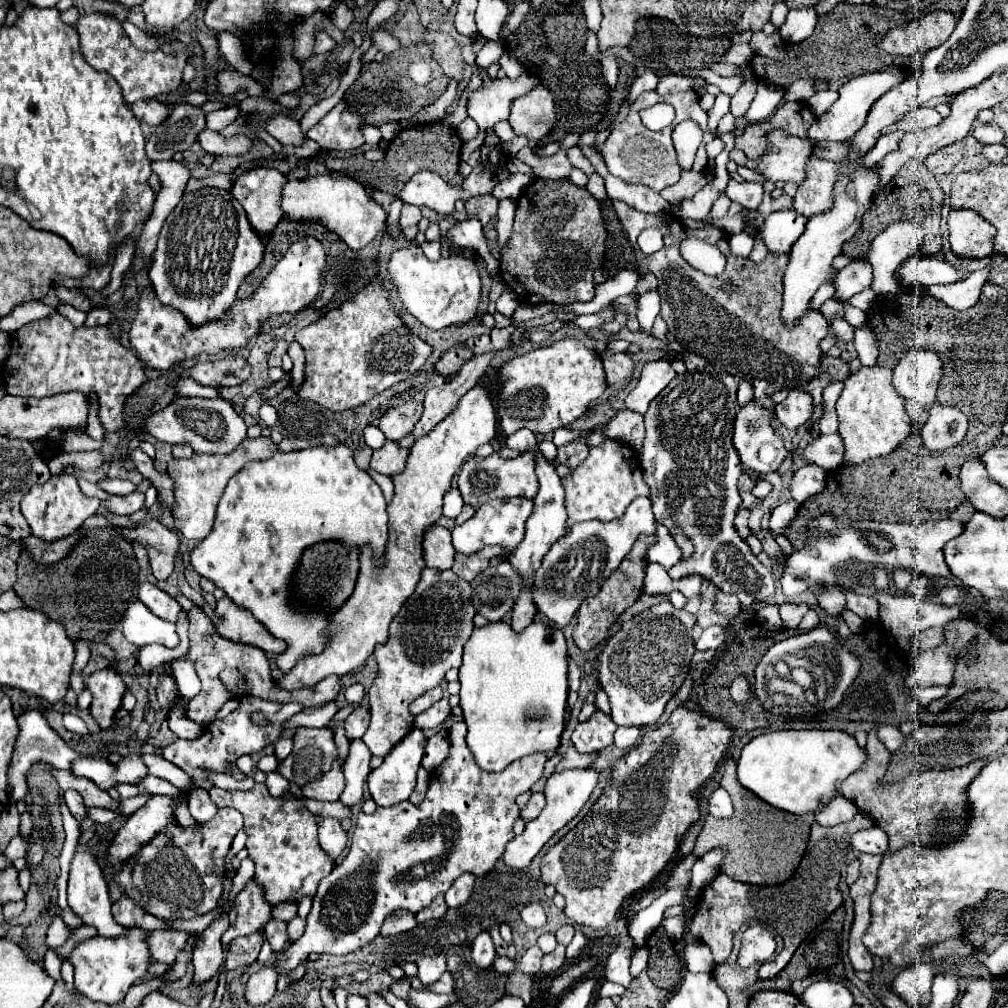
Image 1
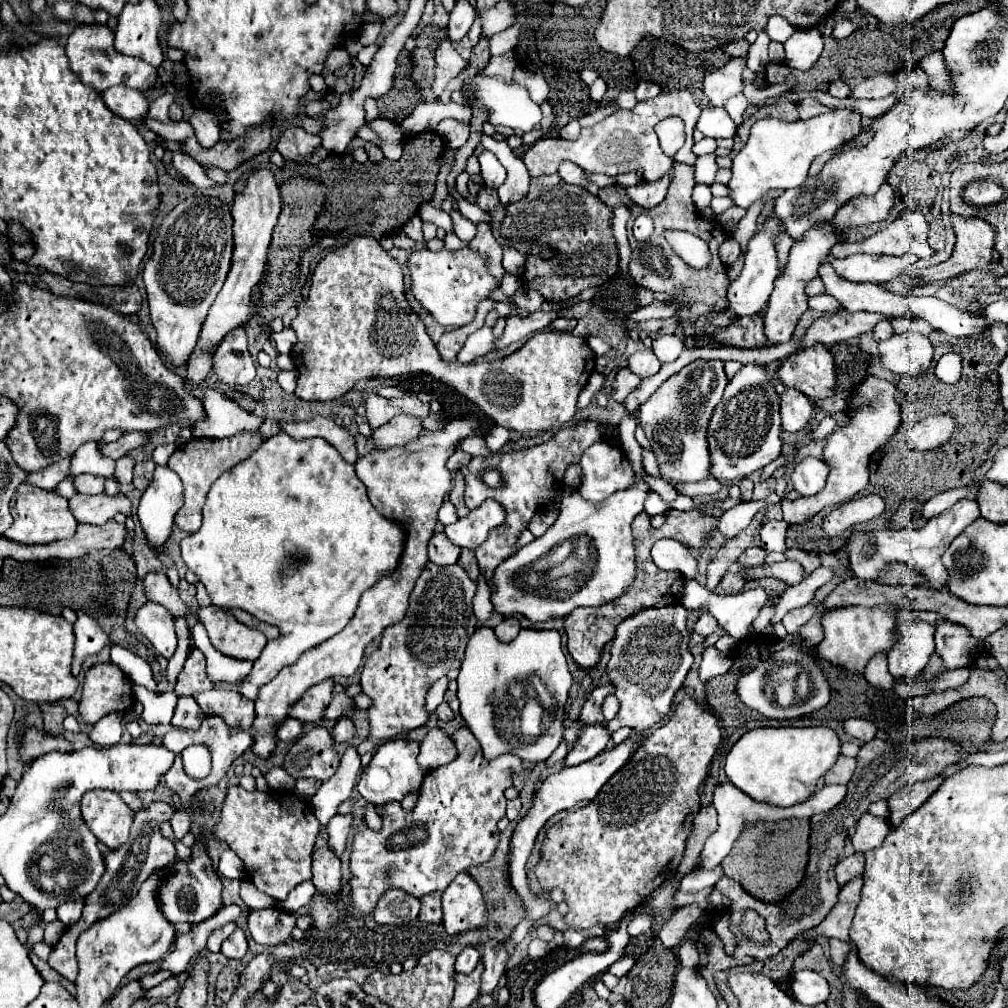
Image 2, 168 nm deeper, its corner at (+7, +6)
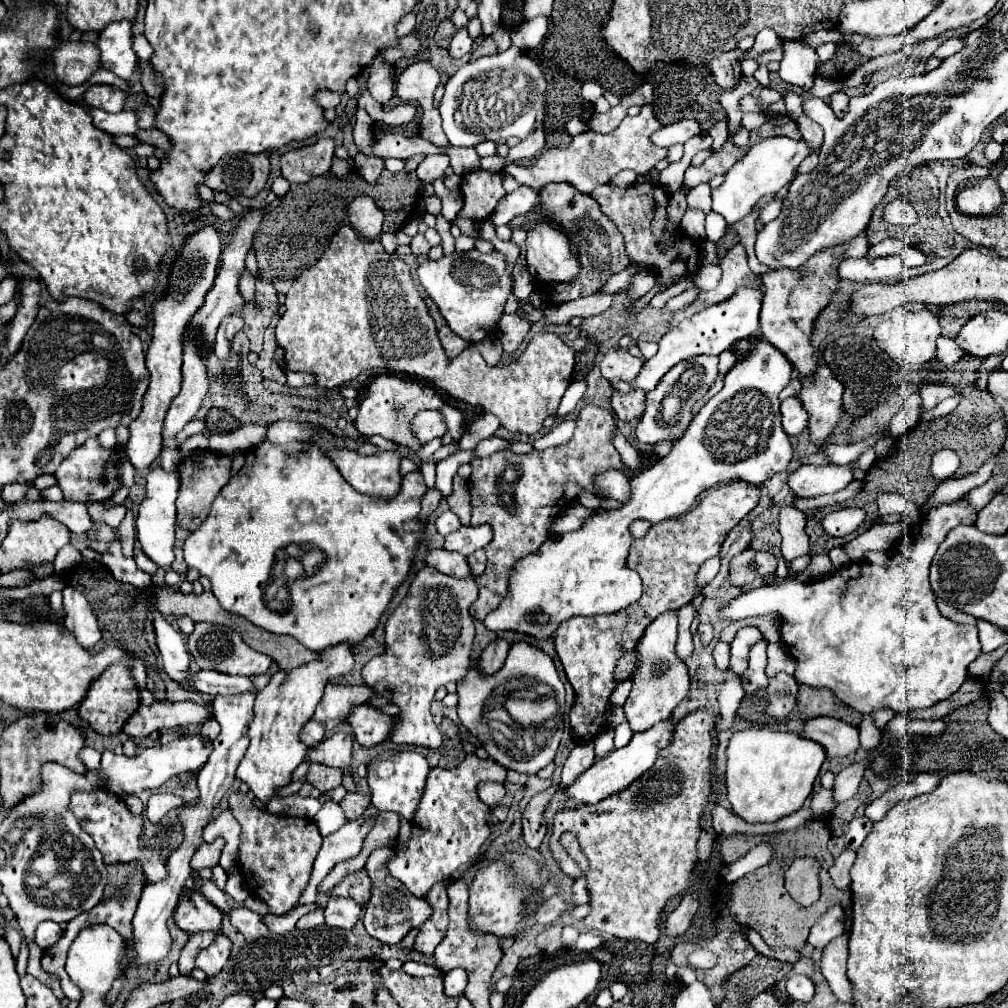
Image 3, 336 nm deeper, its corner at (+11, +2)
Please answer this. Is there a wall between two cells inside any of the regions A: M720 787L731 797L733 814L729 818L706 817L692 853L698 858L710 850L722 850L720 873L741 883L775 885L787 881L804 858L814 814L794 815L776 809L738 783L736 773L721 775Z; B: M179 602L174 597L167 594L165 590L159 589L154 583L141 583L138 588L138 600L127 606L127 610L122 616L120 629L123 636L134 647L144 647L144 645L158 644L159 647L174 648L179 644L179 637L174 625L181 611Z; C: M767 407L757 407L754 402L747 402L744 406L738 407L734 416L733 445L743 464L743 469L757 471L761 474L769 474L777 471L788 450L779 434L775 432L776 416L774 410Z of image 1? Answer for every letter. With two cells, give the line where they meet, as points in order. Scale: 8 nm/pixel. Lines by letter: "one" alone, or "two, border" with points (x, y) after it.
A: one
B: two, border (138, 600), (160, 618), (174, 623)
C: one

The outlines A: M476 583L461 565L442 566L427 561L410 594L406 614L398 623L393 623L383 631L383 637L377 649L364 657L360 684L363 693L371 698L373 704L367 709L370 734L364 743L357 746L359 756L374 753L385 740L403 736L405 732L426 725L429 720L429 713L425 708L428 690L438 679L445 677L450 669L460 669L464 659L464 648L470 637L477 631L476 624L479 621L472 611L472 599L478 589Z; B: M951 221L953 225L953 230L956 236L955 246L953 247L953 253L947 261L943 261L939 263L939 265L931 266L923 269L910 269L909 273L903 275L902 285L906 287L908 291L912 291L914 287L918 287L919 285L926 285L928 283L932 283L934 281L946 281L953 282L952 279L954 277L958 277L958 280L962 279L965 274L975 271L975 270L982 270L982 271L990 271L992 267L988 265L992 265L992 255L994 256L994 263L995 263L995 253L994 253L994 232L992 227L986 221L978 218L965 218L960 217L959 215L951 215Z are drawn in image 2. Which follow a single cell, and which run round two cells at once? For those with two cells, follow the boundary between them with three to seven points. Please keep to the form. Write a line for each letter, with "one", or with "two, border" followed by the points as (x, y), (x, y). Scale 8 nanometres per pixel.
A: one
B: one

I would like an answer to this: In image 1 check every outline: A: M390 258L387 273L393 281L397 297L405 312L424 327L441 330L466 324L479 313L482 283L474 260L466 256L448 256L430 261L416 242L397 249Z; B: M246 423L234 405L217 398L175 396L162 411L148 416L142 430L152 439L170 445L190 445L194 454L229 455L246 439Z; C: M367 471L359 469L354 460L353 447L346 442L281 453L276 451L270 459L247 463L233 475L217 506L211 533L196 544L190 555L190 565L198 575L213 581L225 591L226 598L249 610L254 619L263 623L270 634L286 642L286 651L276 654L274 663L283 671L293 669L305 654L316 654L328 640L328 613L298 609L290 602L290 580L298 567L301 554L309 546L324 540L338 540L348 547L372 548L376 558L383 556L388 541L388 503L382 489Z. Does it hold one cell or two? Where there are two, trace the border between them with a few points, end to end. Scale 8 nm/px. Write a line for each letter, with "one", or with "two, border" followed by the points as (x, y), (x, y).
A: one
B: one
C: one

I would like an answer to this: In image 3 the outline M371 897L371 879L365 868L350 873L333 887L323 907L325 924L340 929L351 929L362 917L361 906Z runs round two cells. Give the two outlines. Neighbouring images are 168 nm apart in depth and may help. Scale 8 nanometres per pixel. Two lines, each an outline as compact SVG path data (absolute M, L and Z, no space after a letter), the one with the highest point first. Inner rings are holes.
M362 868L356 873L347 875L339 885L329 891L329 894L352 898L353 901L362 906L367 904L371 897L371 879L365 868Z
M327 895L327 903L323 907L325 924L340 929L351 929L362 917L361 906L352 898L339 895Z

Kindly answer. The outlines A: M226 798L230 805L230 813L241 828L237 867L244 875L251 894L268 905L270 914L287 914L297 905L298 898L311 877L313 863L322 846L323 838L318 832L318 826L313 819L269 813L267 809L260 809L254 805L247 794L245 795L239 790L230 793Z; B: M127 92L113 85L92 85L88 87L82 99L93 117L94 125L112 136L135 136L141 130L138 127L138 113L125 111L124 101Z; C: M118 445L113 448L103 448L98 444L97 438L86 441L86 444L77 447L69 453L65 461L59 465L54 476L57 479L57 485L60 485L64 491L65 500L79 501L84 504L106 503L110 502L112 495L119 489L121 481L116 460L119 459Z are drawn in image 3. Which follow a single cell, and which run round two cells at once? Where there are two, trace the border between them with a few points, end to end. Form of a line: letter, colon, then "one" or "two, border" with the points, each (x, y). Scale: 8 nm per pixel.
A: one
B: two, border (88, 107), (90, 105), (102, 108), (107, 112), (124, 111)
C: one

